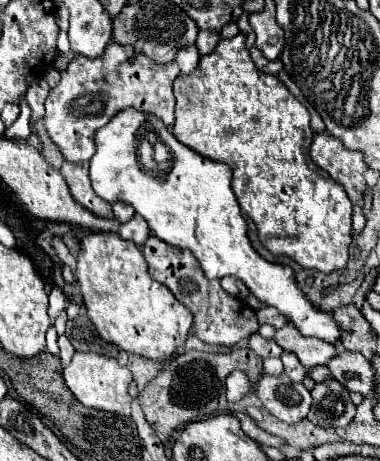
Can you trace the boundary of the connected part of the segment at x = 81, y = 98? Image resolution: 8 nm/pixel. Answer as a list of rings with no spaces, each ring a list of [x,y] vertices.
[[[109,43],[103,57],[97,59],[77,55],[61,75],[61,83],[51,89],[45,101],[45,127],[61,147],[65,159],[89,161],[95,153],[95,131],[123,109],[133,107],[141,113],[151,113],[167,127],[173,127],[175,97],[171,85],[179,73],[177,63],[153,63],[147,55],[135,51],[133,45]]]

